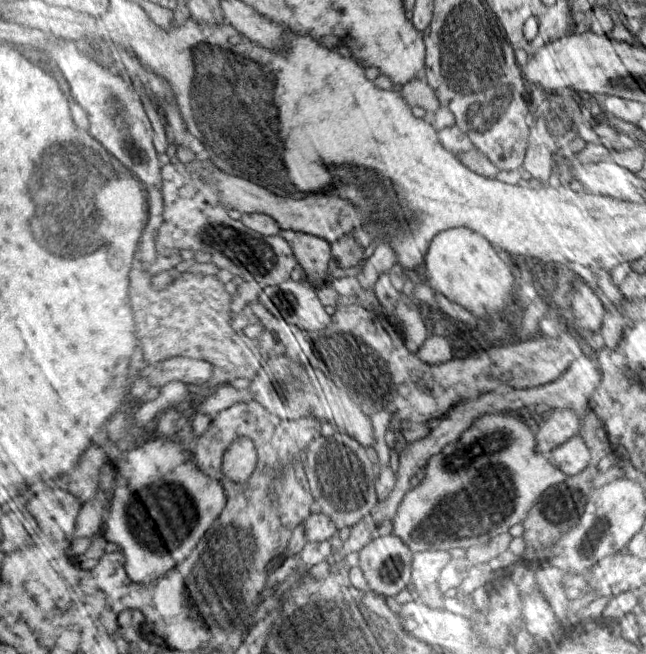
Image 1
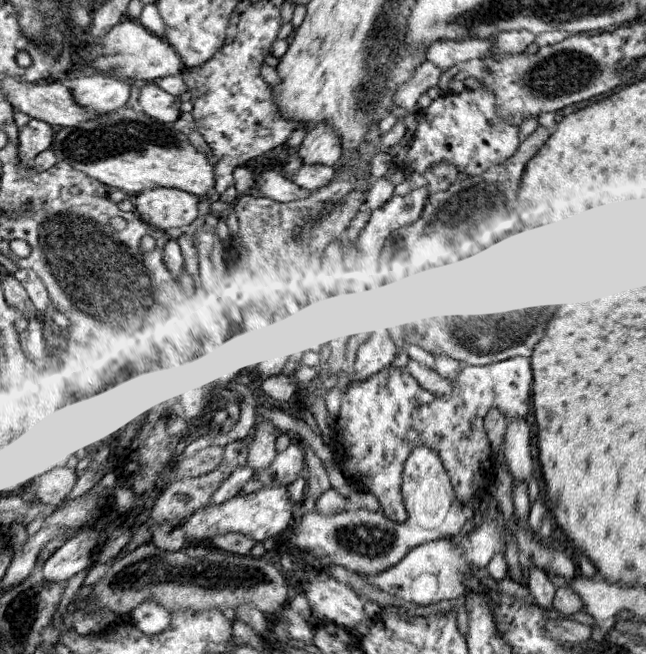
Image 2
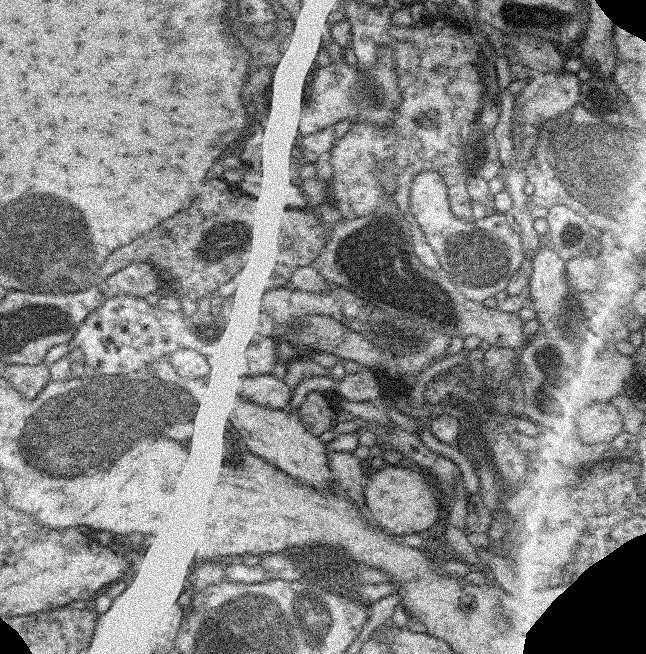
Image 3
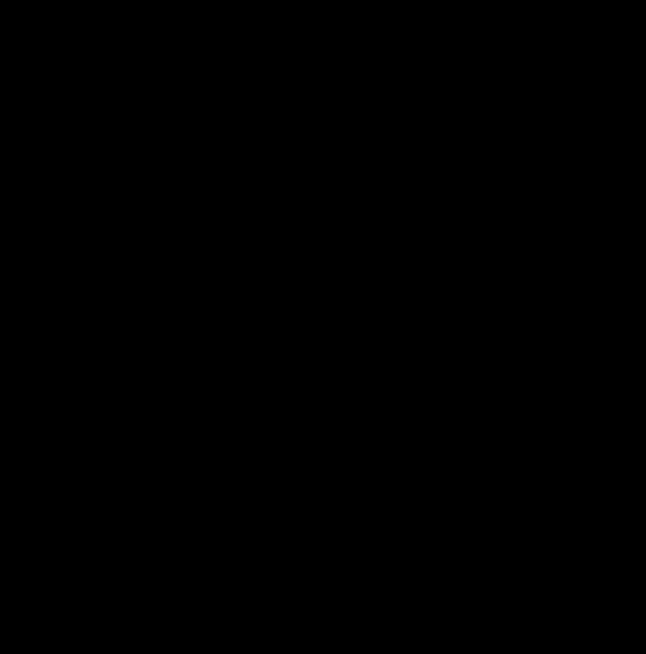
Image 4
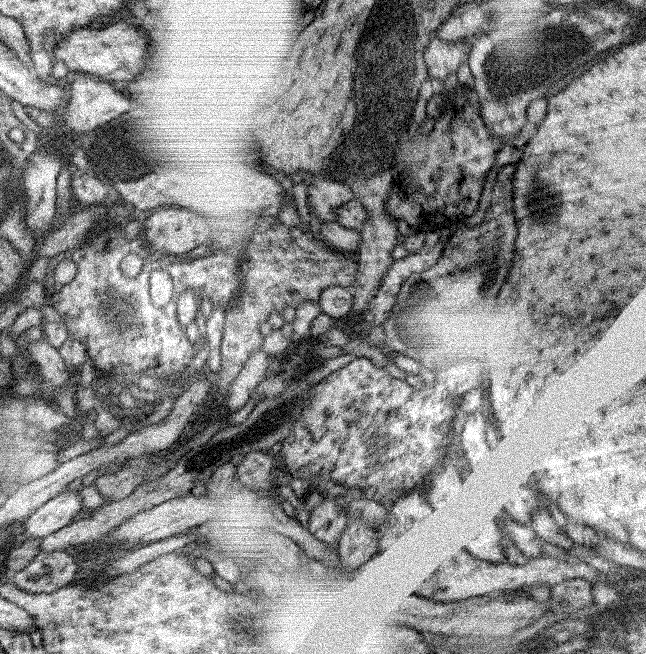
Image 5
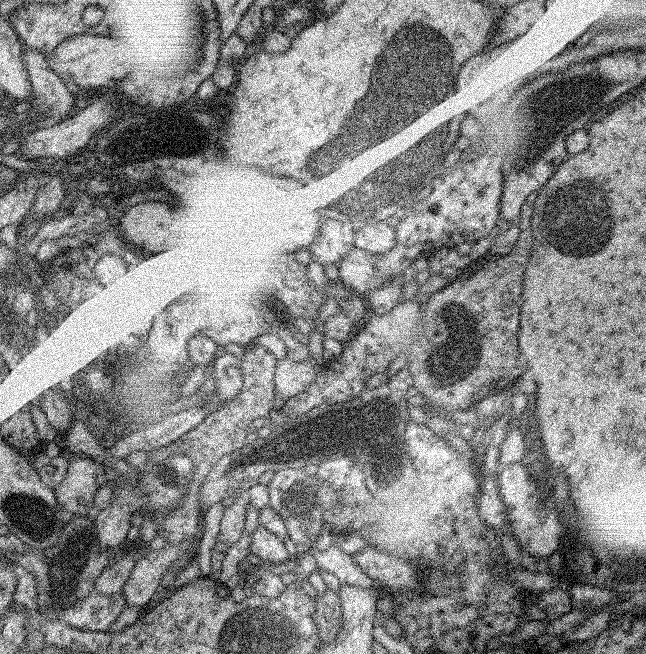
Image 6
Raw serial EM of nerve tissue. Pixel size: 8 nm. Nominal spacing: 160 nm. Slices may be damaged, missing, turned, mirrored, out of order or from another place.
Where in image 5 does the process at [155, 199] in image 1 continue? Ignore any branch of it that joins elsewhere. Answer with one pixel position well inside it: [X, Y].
[506, 69]

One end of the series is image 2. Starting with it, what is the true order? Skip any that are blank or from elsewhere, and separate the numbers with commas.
2, 5, 6, 3, 1

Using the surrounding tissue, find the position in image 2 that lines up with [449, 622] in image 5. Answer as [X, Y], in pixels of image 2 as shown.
[478, 627]

